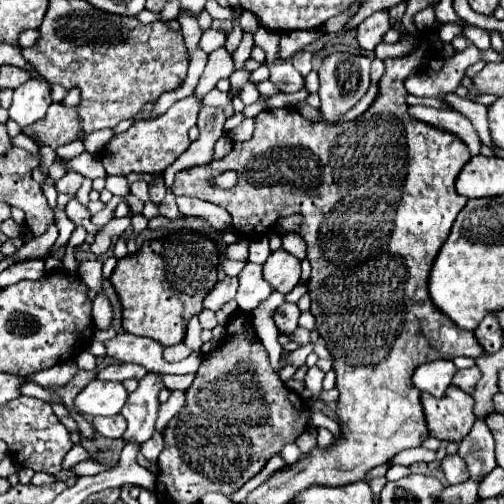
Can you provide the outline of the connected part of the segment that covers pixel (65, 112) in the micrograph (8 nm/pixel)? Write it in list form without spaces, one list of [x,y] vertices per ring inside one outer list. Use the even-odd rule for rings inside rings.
[[[58,102],[50,104],[42,120],[22,128],[20,132],[30,136],[34,142],[40,142],[42,146],[50,146],[52,150],[56,150],[58,146],[76,140],[78,130],[80,130],[80,116],[76,108],[68,108]]]

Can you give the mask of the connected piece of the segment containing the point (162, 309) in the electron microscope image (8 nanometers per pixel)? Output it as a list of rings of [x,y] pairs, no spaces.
[[[190,232],[146,242],[136,256],[120,258],[110,282],[122,304],[124,330],[136,336],[148,336],[162,346],[182,342],[190,316],[202,312],[202,300],[218,280],[218,262],[216,242]]]

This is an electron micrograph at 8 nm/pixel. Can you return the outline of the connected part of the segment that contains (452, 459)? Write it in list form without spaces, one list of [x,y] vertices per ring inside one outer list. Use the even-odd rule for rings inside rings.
[[[452,454],[452,456],[446,456],[442,460],[442,470],[446,474],[446,480],[450,484],[460,484],[464,480],[470,478],[470,472],[468,472],[468,466],[464,462],[464,458],[460,458],[458,454]]]

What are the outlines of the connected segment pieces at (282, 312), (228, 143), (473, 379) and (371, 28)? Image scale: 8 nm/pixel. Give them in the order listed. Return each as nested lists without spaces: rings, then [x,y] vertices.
[[[284,302],[284,304],[276,310],[276,314],[274,314],[274,322],[276,322],[280,334],[290,336],[290,334],[296,330],[296,326],[298,326],[298,316],[300,316],[298,306]]]
[[[222,136],[218,142],[216,142],[216,146],[214,146],[214,156],[212,156],[212,160],[220,160],[220,158],[224,158],[230,150],[232,150],[232,140],[228,138],[228,136]]]
[[[474,366],[474,368],[468,368],[468,370],[458,370],[452,384],[462,388],[466,394],[472,394],[478,380],[480,380],[480,370]]]
[[[374,12],[372,16],[368,16],[364,22],[358,24],[358,44],[362,50],[366,52],[374,52],[376,44],[382,42],[384,34],[388,32],[390,22],[388,22],[388,12]]]

